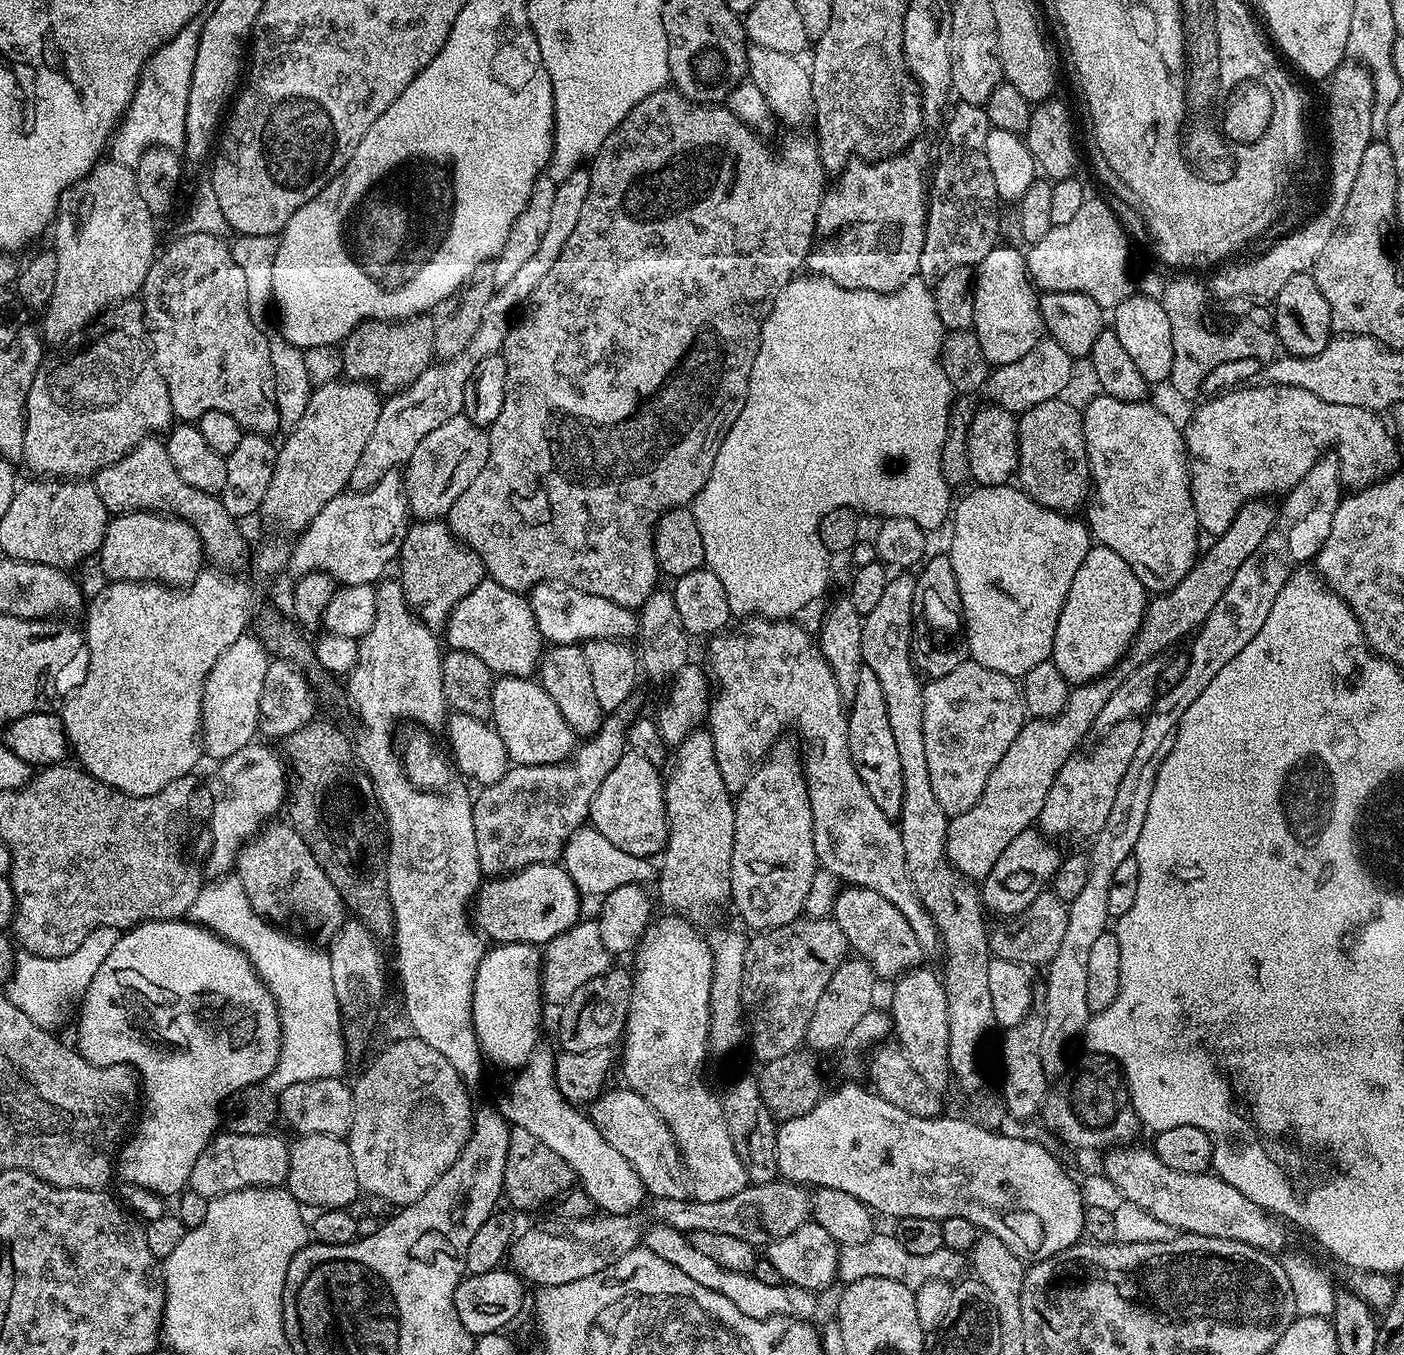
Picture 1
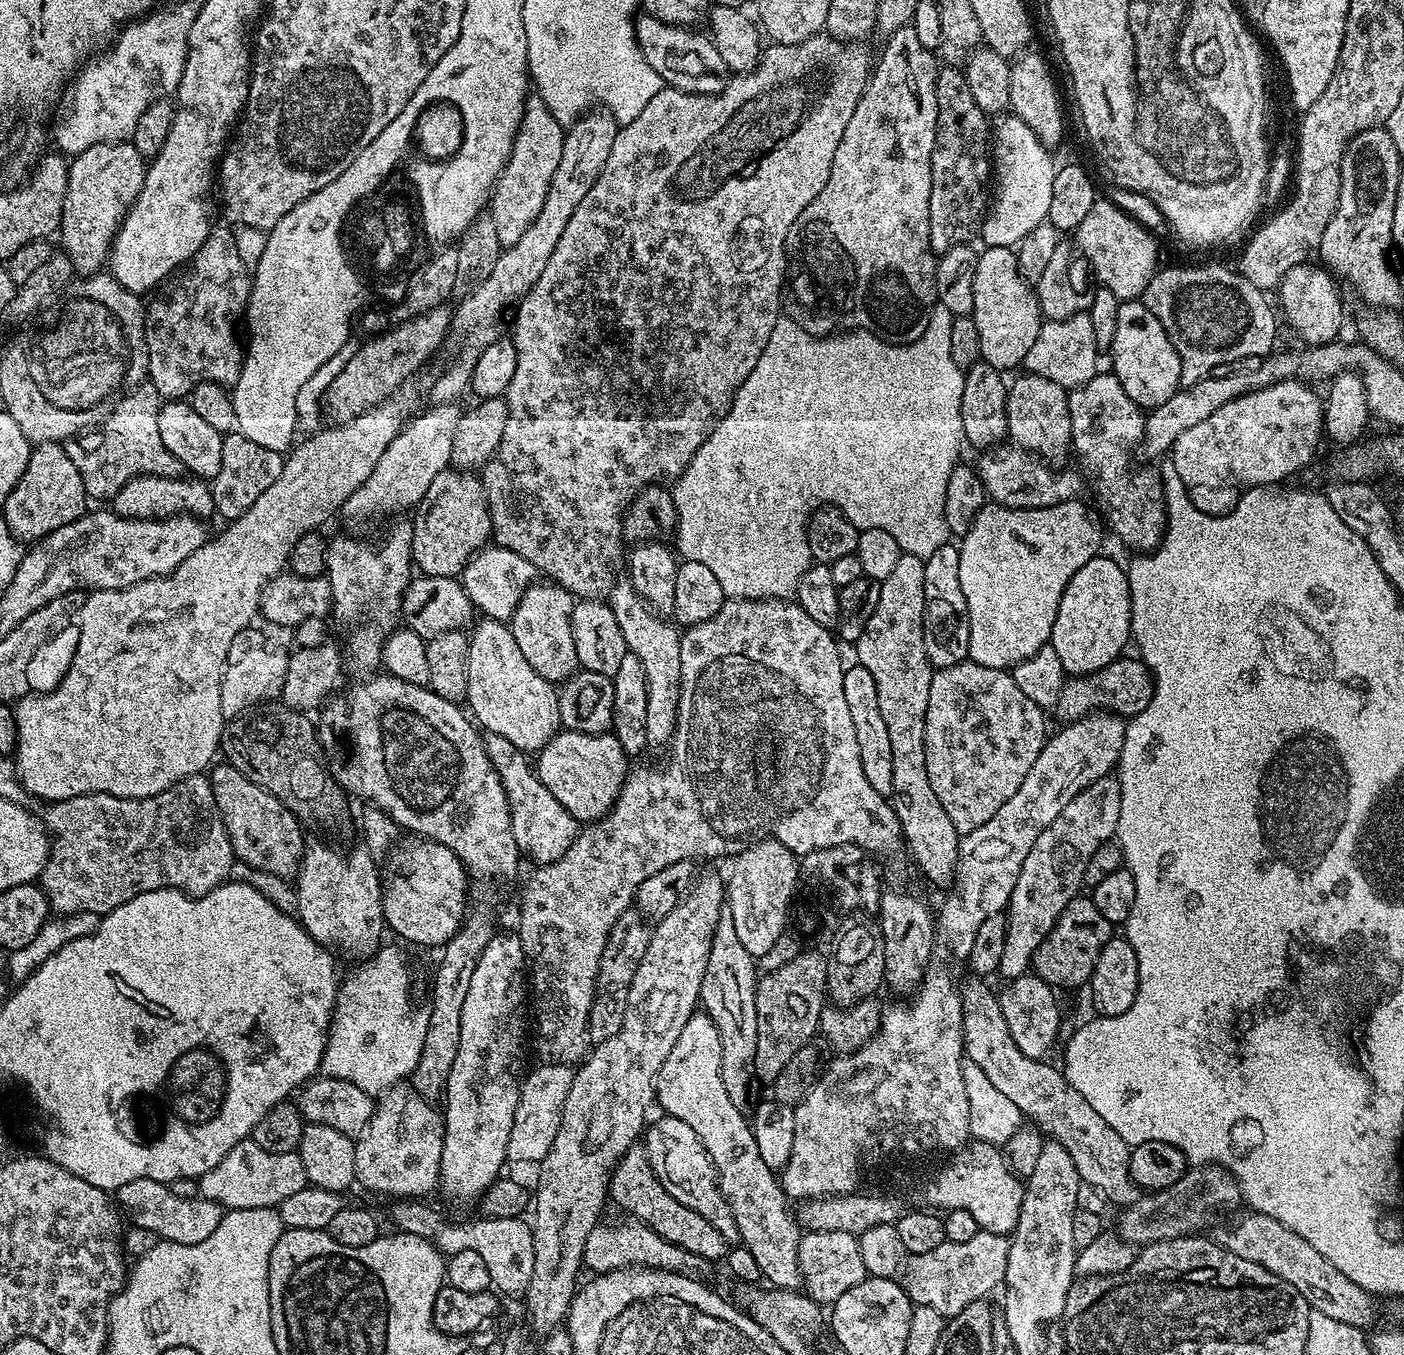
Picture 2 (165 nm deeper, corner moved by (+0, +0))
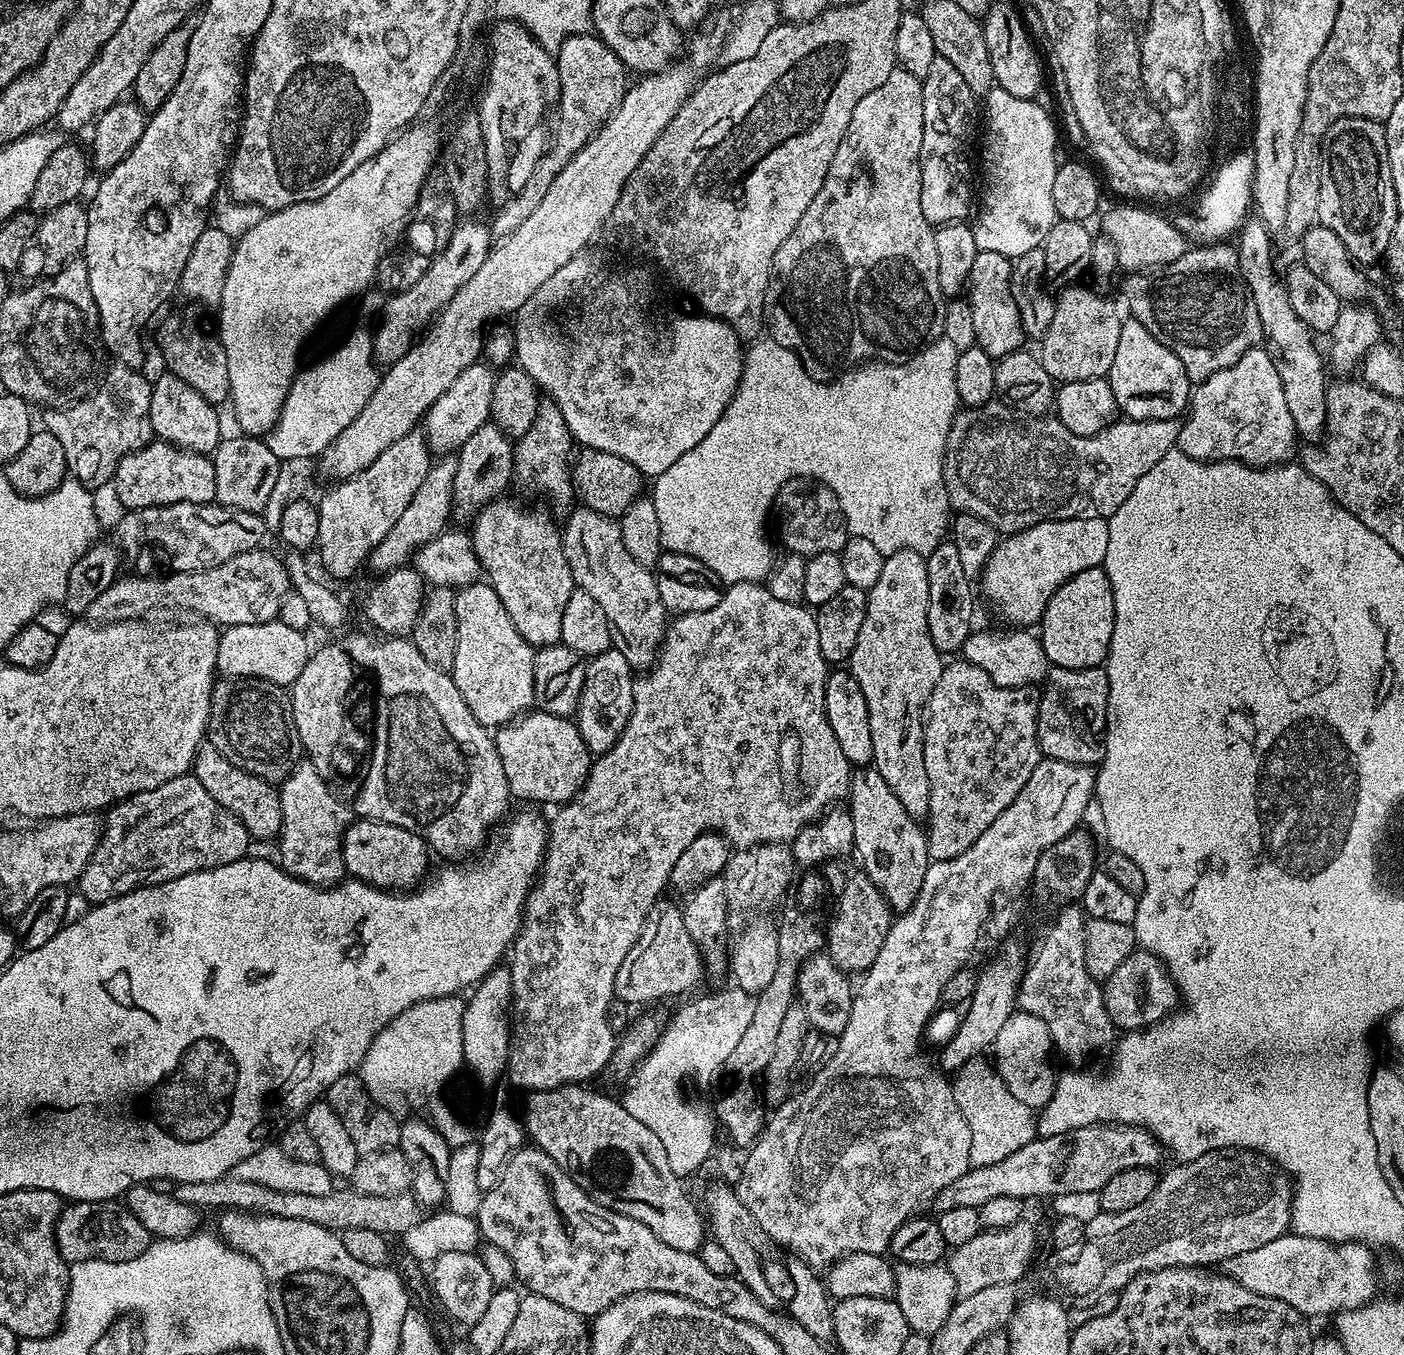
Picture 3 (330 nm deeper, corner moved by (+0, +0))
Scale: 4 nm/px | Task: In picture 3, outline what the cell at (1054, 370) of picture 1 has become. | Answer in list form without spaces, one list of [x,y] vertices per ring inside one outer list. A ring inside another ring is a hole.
[[[1069,286],[1059,293],[1056,300],[1056,309],[1052,312],[1052,317],[1047,317],[1044,335],[1039,341],[1040,349],[1038,355],[1042,366],[1053,378],[1053,381],[1063,382],[1065,380],[1095,380],[1107,377],[1114,350],[1118,342],[1120,333],[1121,317],[1116,317],[1116,312],[1112,309],[1112,304],[1104,296],[1099,296],[1096,292],[1091,292],[1088,288],[1081,286]]]

